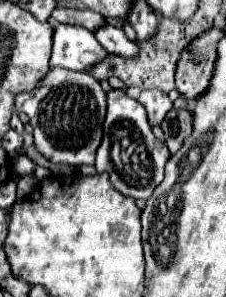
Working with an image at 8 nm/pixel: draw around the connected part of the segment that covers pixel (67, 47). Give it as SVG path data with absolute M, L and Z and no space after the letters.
M58 25L54 29L54 45L50 67L62 67L70 71L88 71L96 63L106 59L106 49L96 41L94 33L74 25Z

